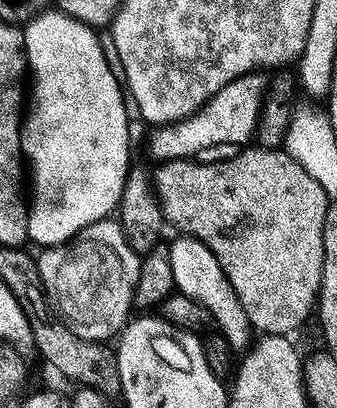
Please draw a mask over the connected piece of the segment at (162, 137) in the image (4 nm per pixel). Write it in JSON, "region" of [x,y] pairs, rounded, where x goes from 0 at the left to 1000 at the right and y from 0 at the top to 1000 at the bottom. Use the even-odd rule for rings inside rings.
{"region":[[[760,174],[730,179],[703,194],[682,199],[644,233],[623,238],[611,252],[585,270],[570,287],[552,287],[543,297],[519,297],[507,306],[478,306],[445,319],[448,338],[436,346],[436,365],[463,385],[463,397],[525,395],[534,390],[567,390],[599,365],[626,365],[635,355],[697,355],[685,360],[721,360],[736,353],[745,333],[760,333],[763,319],[774,306],[774,279],[780,275],[780,250],[792,233],[798,211],[795,191],[780,191],[777,176]]]}

